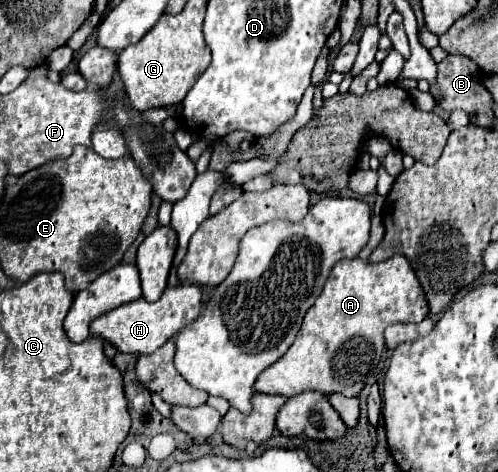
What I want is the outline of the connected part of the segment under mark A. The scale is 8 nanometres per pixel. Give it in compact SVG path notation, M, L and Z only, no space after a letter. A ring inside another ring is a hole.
M393 255L383 263L371 263L359 257L343 259L335 263L321 295L305 313L303 325L289 353L259 375L255 391L285 397L293 397L303 391L357 397L363 383L381 361L385 349L383 331L401 321L419 323L427 315L429 303L425 291L407 257Z

